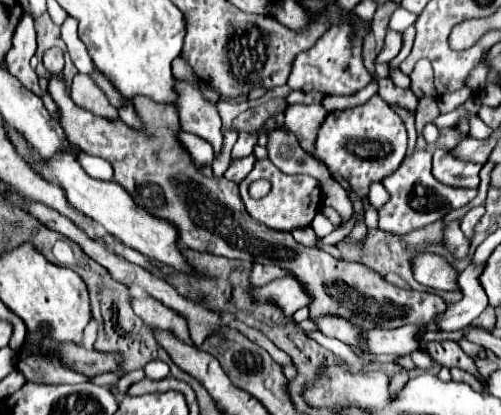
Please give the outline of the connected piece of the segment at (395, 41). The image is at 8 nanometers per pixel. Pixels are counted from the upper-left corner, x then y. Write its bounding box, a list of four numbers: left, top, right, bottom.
[376,30,402,64]

